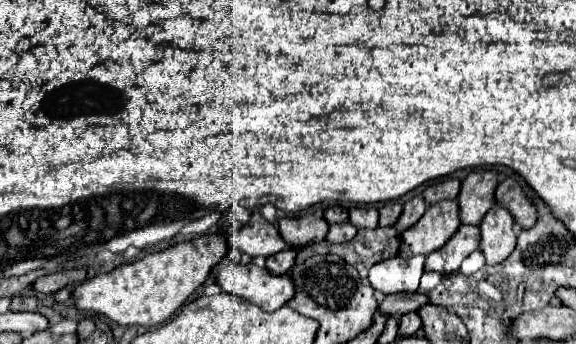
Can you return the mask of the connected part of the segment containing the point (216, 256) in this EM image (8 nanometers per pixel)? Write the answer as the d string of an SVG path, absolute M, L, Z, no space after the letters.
M203 234L189 242L179 242L163 252L149 254L137 262L121 264L107 274L99 274L75 286L73 300L81 312L101 314L121 326L157 326L201 286L209 270L227 254L227 240L223 234Z

